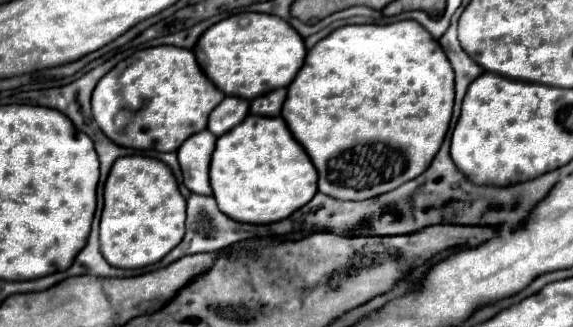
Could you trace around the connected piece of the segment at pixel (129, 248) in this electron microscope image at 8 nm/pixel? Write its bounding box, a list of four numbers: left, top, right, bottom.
[99,156,185,270]

